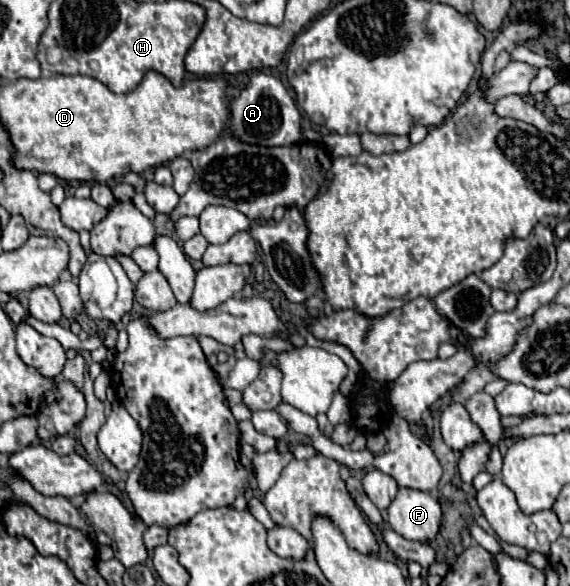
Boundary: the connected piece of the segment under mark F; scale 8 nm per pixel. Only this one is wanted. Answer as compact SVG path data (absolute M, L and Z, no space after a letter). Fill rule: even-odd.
M399 489L387 513L389 527L411 541L433 541L441 527L441 505L419 489Z

